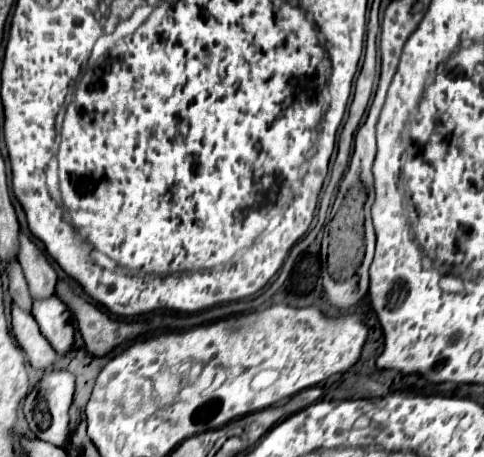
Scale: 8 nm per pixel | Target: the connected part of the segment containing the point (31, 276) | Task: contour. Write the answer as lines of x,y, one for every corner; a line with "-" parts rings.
24,233
18,235
18,263
22,265
32,297
48,297
54,293
58,279
56,271
46,255

